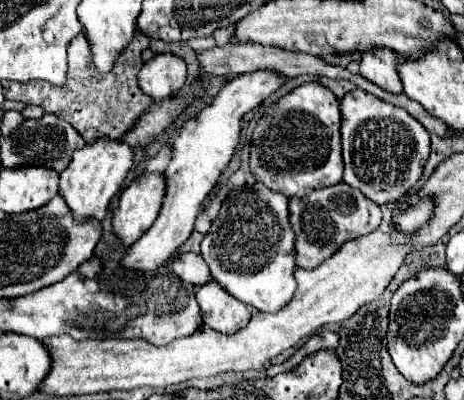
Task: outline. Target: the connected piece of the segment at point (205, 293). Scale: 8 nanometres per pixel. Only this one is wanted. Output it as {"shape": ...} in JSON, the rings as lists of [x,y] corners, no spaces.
{"shape":[[[211,279],[197,289],[197,301],[201,307],[203,323],[213,327],[215,331],[235,333],[243,329],[251,319],[251,307],[227,293],[223,293],[221,285]]]}

